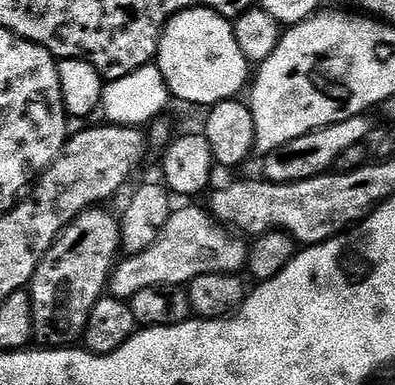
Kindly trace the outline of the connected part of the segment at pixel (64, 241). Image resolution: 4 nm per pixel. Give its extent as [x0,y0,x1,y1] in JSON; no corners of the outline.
[28,206,122,348]

